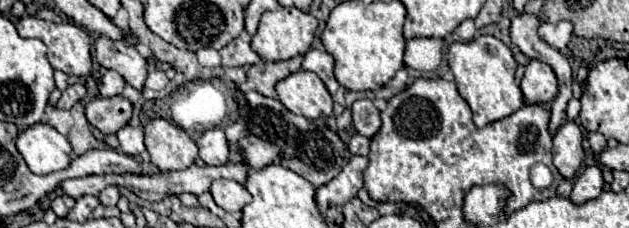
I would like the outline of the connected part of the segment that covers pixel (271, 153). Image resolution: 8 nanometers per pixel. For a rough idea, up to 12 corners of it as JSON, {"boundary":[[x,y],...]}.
{"boundary":[[258,136],[234,146],[244,148],[244,160],[254,170],[280,162],[278,146]]}

